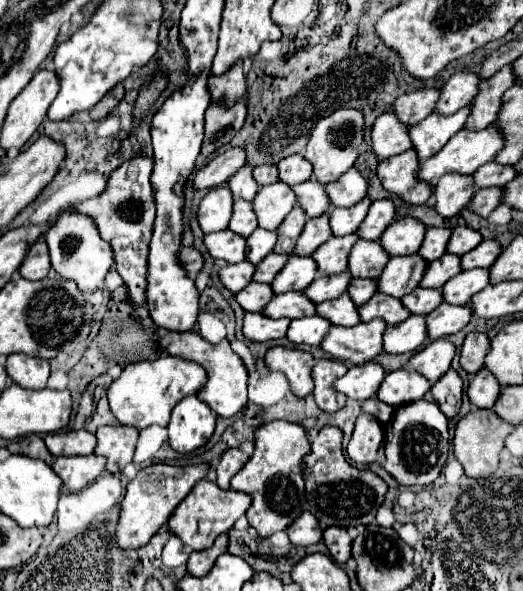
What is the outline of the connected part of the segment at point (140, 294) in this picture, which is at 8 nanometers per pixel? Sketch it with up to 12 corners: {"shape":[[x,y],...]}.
{"shape":[[152,158],[72,206],[112,244],[134,310],[146,306]]}

